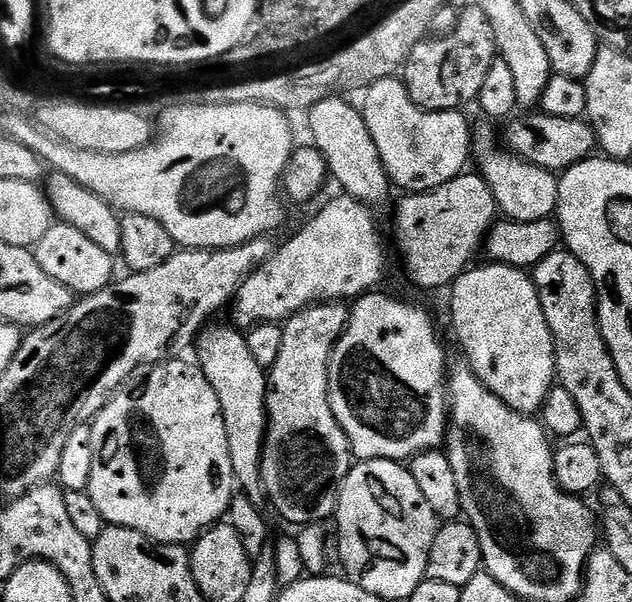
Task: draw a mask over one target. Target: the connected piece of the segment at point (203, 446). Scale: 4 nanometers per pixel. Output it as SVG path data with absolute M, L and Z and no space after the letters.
M173 359L147 370L148 382L143 381L143 376L136 375L128 380L112 398L102 407L102 411L92 418L92 446L94 447L94 467L90 467L90 483L87 493L94 499L94 507L102 511L108 525L117 525L138 531L144 537L156 541L159 545L183 545L195 542L201 533L212 528L213 525L225 520L228 508L237 492L234 471L231 470L230 448L226 439L226 426L223 423L222 407L219 406L218 395L214 387L207 382L206 375L195 364L187 365L184 359Z

